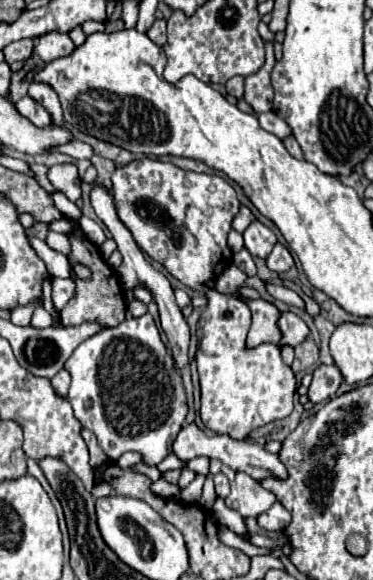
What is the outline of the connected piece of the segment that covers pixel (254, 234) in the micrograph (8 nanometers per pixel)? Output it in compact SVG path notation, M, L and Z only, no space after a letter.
M253 220L247 226L243 238L245 238L245 248L251 252L251 256L259 256L259 258L267 258L277 242L273 230L261 224L259 220Z

